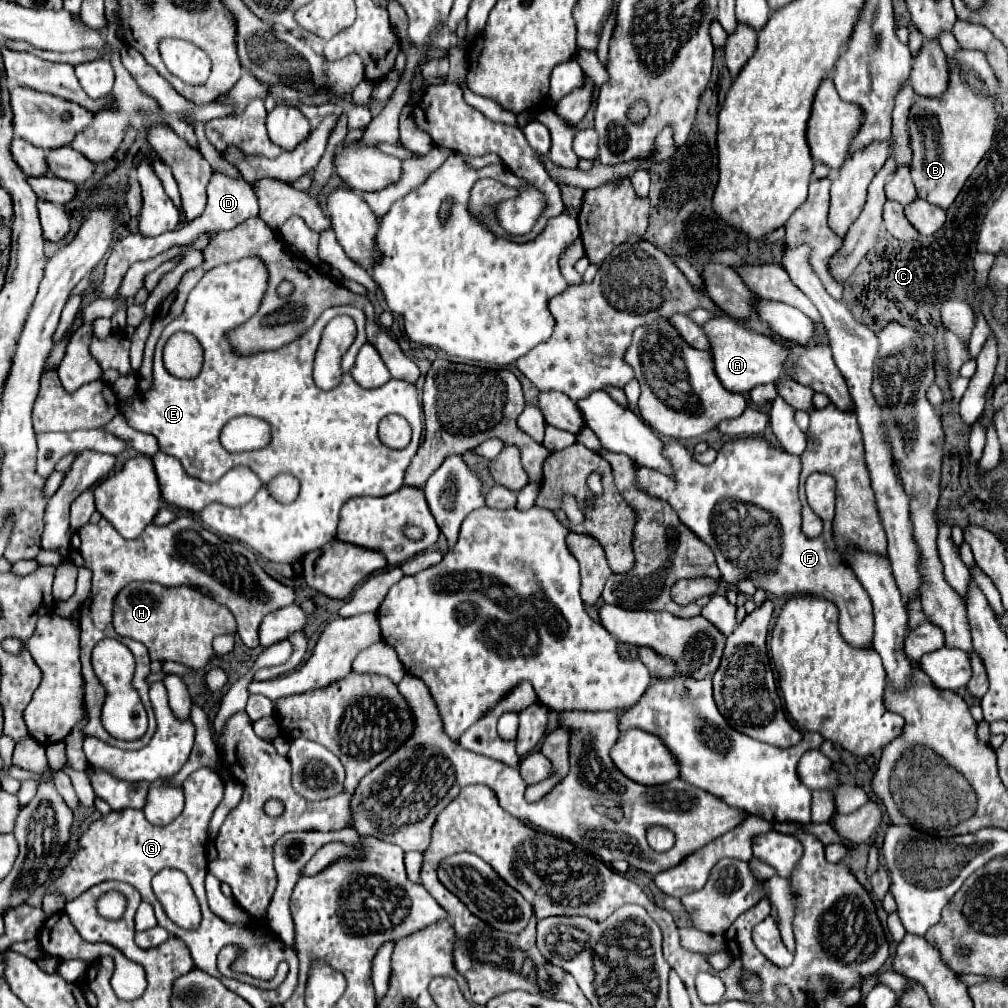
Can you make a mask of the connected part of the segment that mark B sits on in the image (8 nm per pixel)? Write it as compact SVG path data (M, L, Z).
M959 46L949 64L947 90L935 98L917 96L909 110L907 124L913 150L911 178L923 200L949 208L957 198L965 180L989 150L997 122L995 106L995 76L985 54Z

